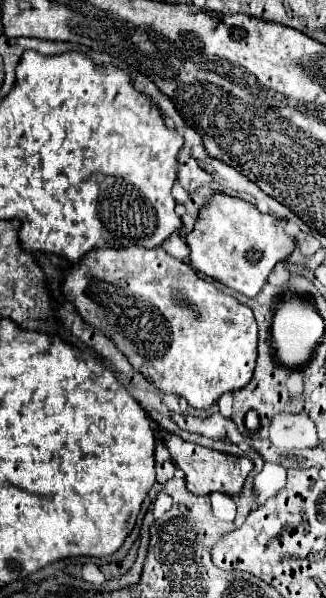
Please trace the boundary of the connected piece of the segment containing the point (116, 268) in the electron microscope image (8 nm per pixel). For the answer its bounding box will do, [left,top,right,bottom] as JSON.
[62,247,258,409]

